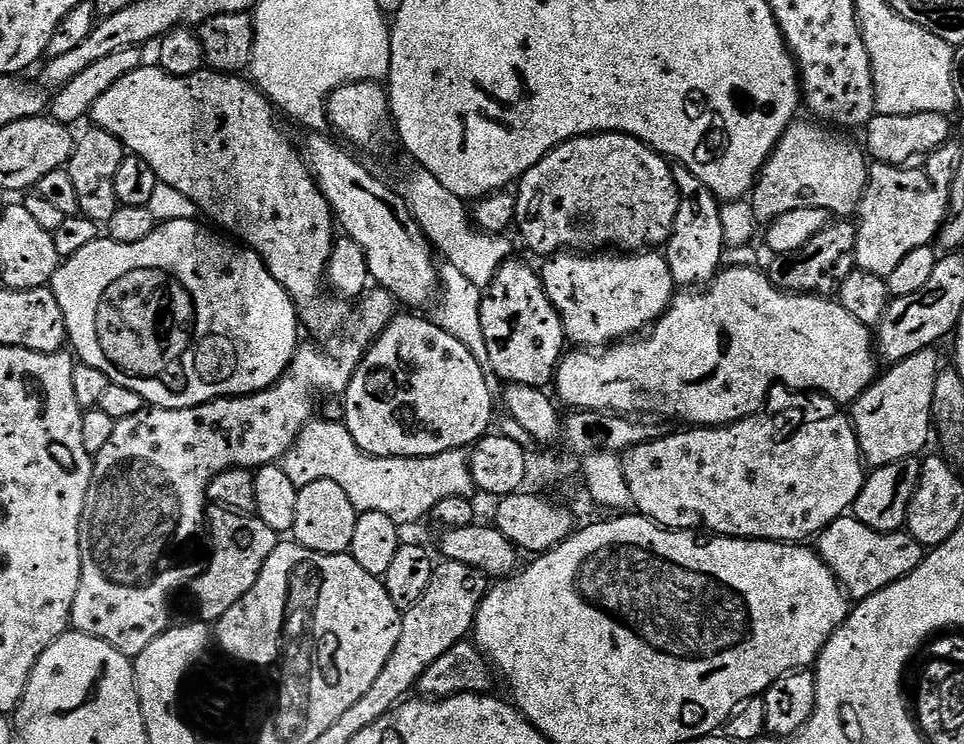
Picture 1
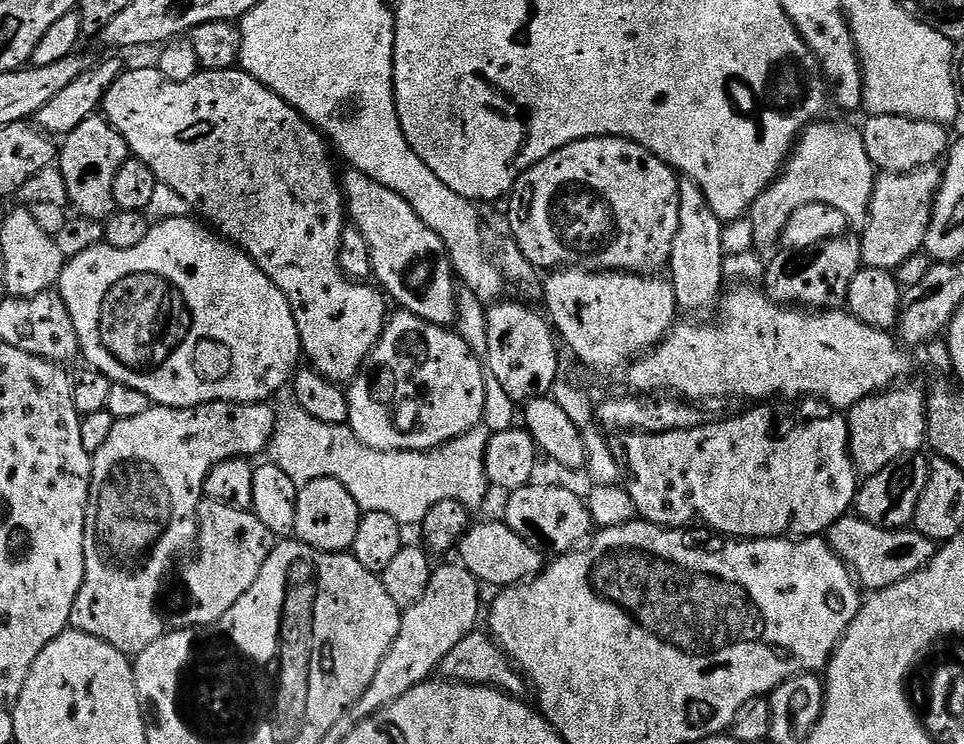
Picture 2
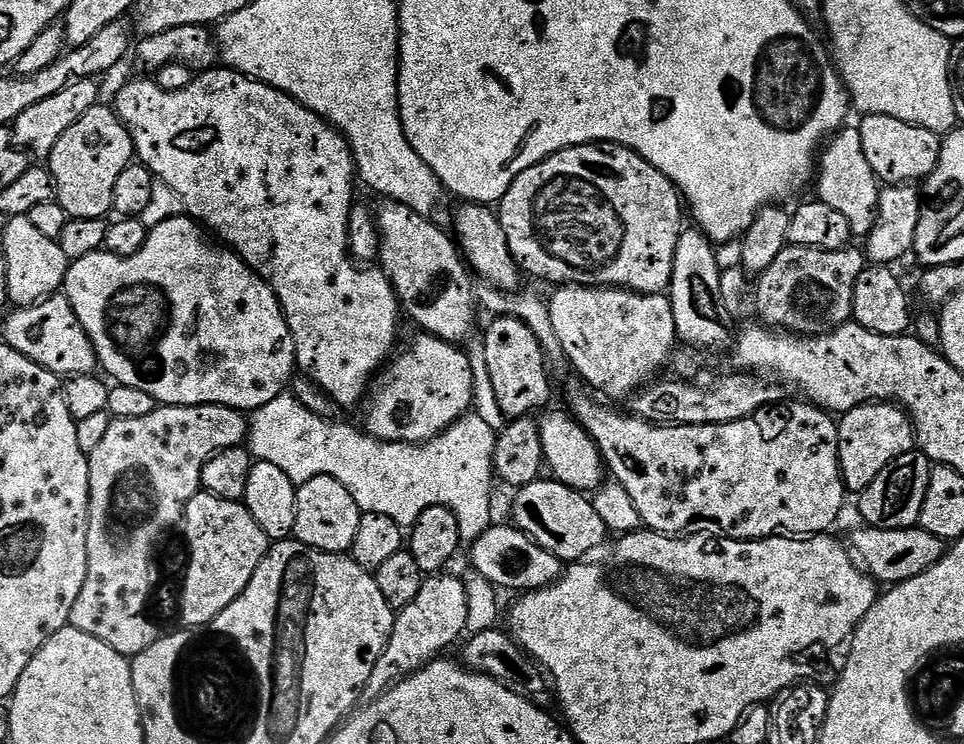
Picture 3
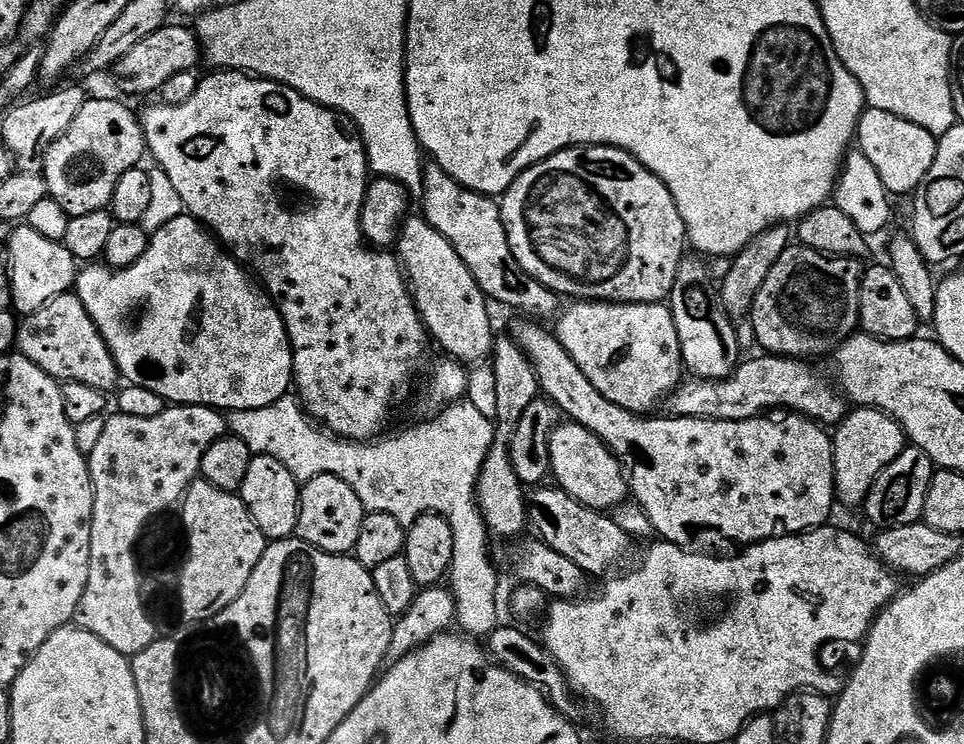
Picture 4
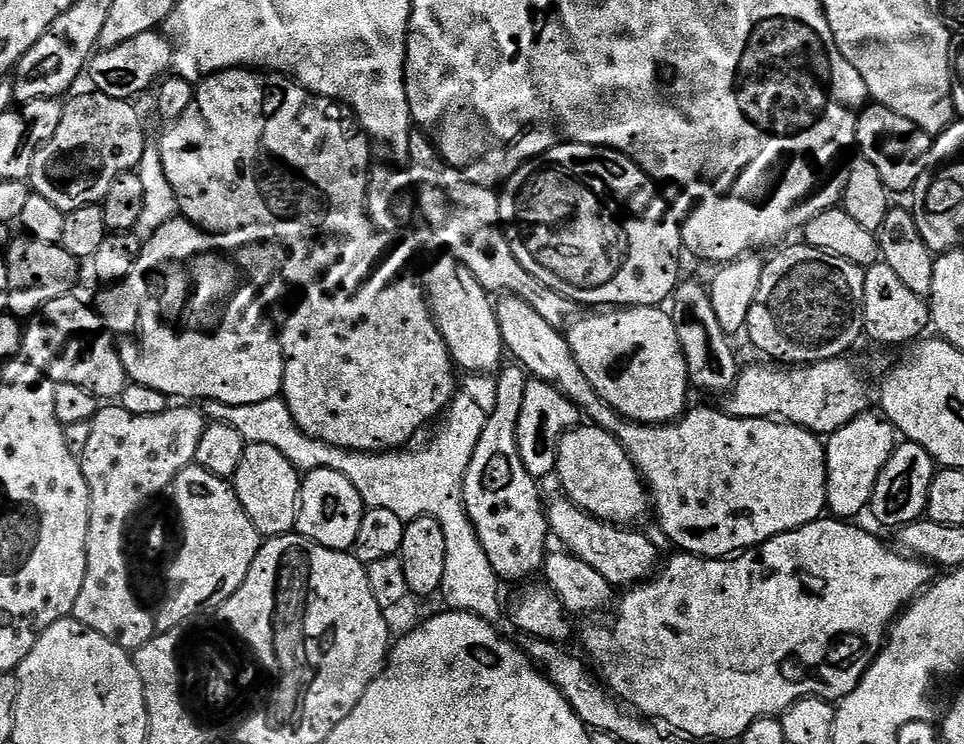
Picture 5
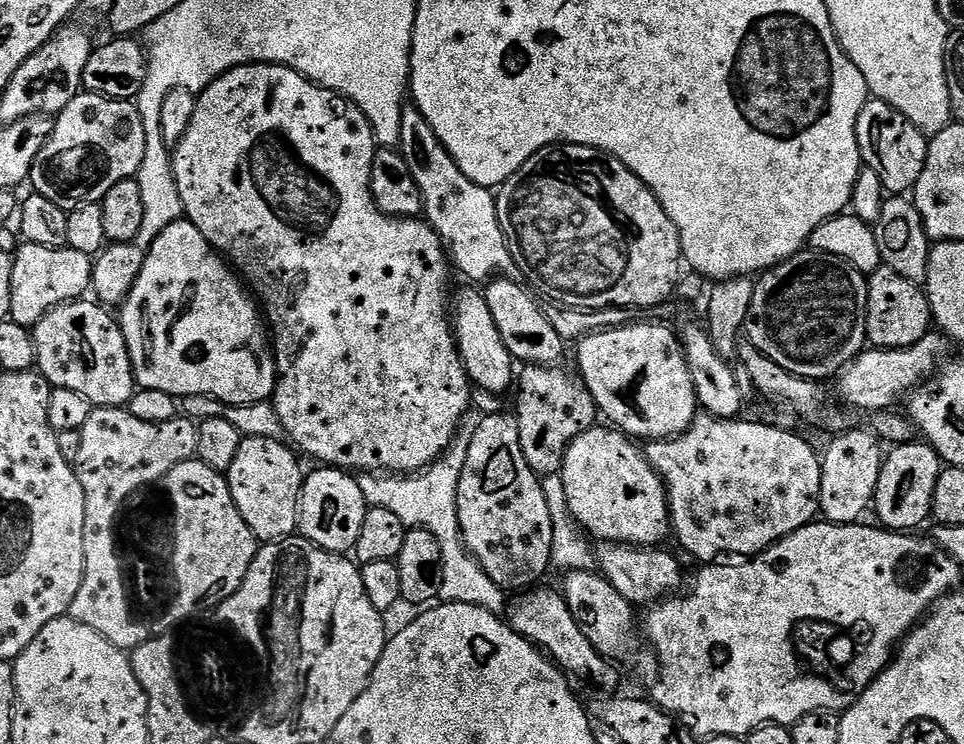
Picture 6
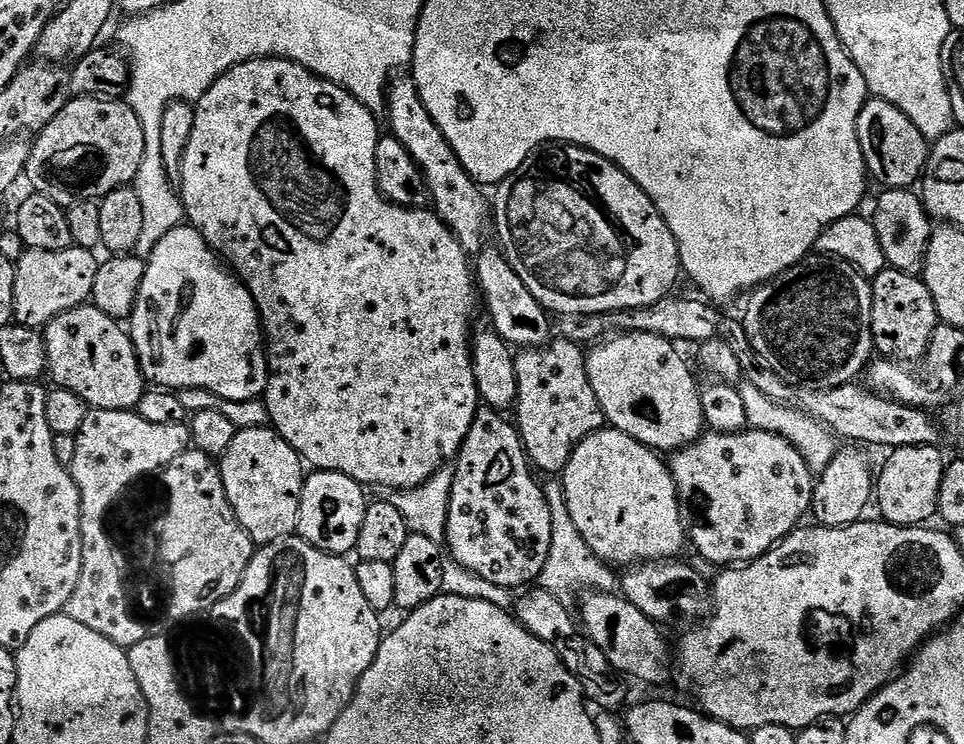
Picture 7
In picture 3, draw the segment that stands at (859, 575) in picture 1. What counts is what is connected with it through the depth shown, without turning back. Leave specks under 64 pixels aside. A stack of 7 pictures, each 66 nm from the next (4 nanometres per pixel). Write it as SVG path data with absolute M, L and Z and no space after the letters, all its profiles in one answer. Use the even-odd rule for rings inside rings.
M860 526L852 536L850 548L873 580L881 585L891 586L906 582L910 578L918 578L918 574L930 570L930 566L937 564L944 556L946 544L919 526L898 530Z

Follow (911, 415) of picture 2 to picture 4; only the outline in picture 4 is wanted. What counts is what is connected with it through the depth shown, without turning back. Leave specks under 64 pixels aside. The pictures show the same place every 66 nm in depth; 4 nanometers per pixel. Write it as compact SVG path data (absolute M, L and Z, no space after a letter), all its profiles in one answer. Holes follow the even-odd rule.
M857 407L852 411L835 425L832 436L836 498L841 505L863 505L882 470L886 470L886 466L890 466L890 462L894 462L894 458L898 458L906 447L904 428L892 416L879 408Z

